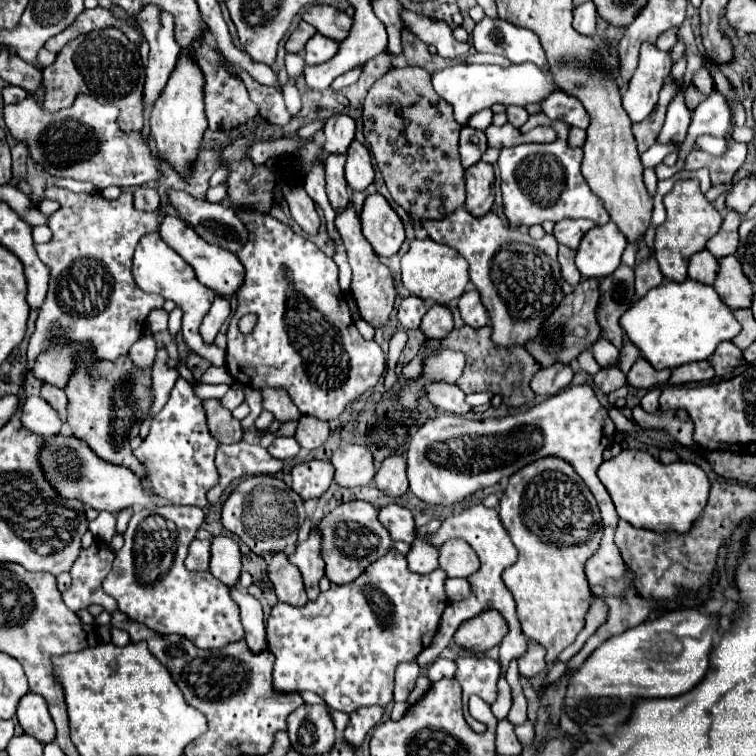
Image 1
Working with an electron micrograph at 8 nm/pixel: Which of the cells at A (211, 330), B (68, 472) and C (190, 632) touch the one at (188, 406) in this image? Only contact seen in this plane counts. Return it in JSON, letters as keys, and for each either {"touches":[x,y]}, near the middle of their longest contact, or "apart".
{"A":"apart","B":{"touches":[157,493]},"C":{"touches":[186,505]}}

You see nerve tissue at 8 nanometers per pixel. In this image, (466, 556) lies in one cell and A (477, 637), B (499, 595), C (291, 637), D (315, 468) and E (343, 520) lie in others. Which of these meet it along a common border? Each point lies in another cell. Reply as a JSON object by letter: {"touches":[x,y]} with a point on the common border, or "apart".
{"A":"apart","B":{"touches":[471,548]},"C":{"touches":[443,571]},"D":"apart","E":"apart"}

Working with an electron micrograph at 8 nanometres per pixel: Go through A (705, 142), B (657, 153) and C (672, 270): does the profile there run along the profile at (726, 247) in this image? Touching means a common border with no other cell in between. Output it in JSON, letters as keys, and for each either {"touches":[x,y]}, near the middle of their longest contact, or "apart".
{"A":"apart","B":"apart","C":{"touches":[714,234]}}

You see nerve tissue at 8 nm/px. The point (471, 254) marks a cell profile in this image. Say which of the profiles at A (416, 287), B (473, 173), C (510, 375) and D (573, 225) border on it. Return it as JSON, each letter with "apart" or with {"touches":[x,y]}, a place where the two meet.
{"A":{"touches":[457,252]},"B":{"touches":[473,214]},"C":{"touches":[498,344]},"D":{"touches":[555,239]}}

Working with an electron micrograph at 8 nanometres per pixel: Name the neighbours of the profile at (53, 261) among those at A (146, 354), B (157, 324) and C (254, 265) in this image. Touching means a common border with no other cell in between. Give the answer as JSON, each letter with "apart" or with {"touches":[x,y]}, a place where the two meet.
{"A":{"touches":[136,340]},"B":{"touches":[149,313]},"C":"apart"}

